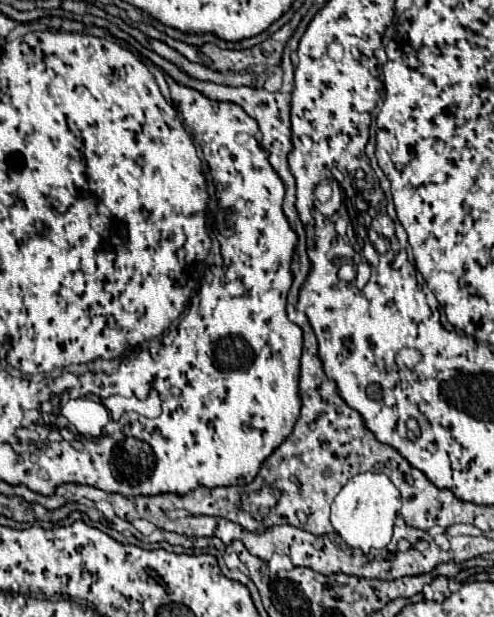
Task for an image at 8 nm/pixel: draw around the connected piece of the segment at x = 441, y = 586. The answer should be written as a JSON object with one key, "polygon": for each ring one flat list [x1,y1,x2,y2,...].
{"polygon":[[438,575,432,583,430,583,432,591,434,591,434,601,444,601,446,597,450,597,450,589,448,589,448,577]]}

